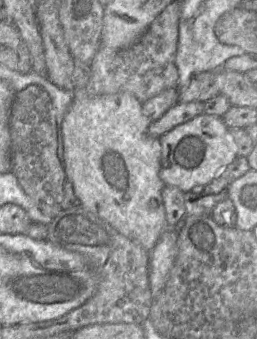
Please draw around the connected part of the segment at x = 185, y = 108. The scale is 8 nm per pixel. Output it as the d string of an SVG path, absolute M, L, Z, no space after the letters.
M191 101L187 103L177 102L161 118L153 121L148 127L148 134L154 138L160 138L174 127L183 124L194 117L203 114L204 102Z

